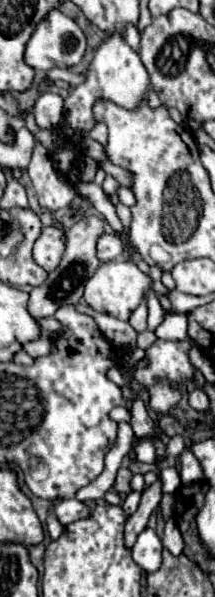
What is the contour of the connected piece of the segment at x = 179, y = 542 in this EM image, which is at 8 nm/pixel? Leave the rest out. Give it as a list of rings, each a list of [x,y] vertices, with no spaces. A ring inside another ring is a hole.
[[[167,519],[165,523],[165,533],[163,533],[163,545],[173,553],[173,555],[181,555],[183,551],[183,539],[181,539],[181,533],[177,529],[177,523],[175,519]]]

